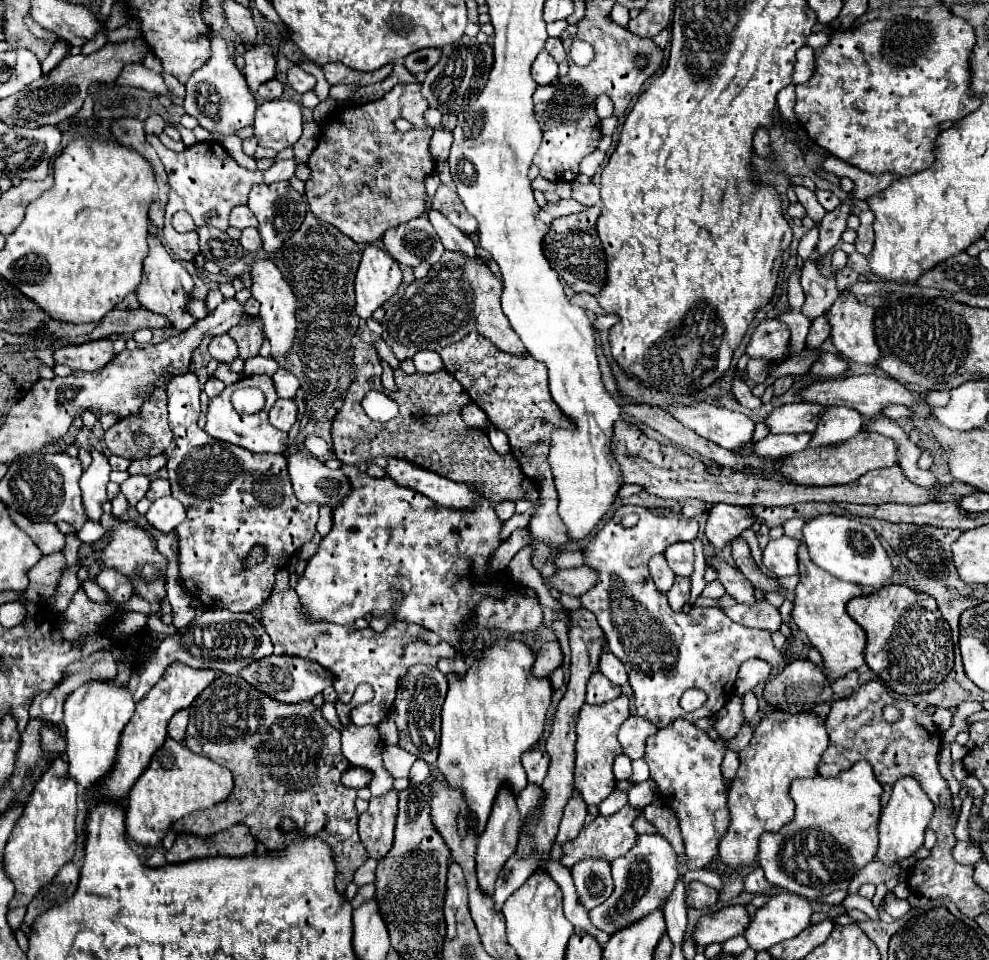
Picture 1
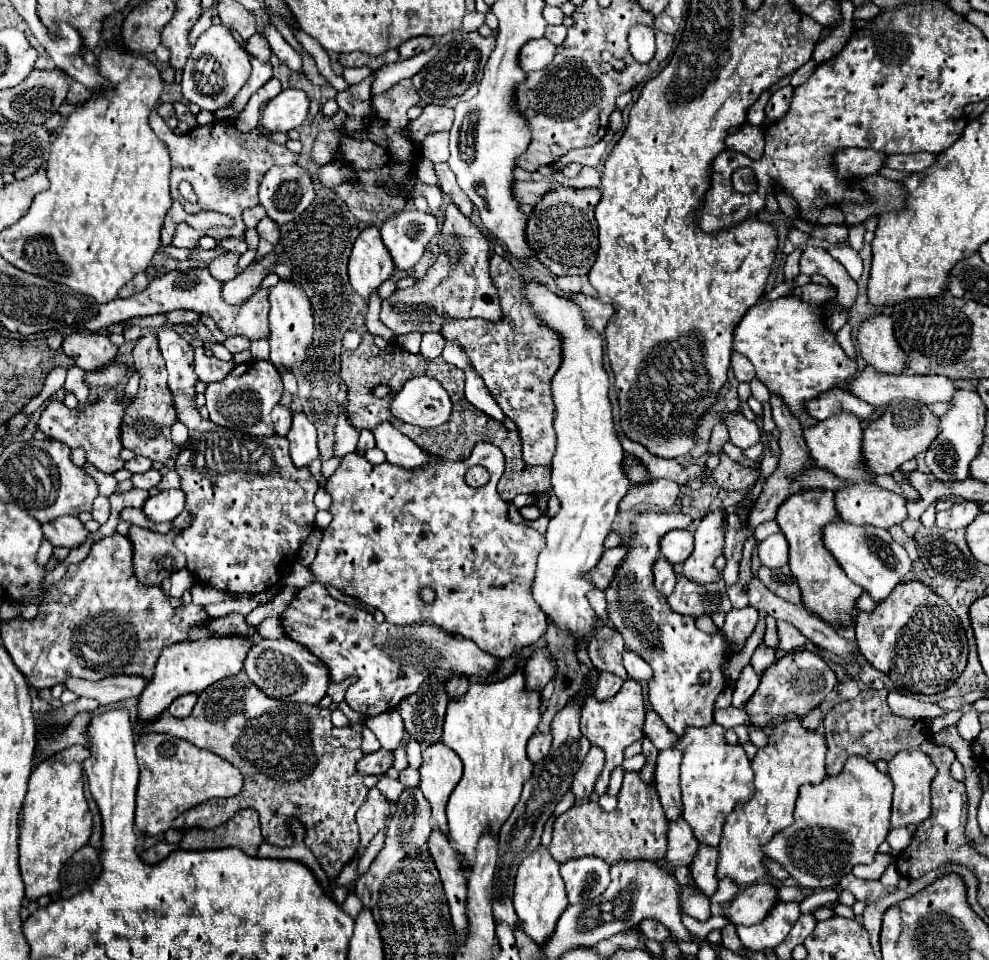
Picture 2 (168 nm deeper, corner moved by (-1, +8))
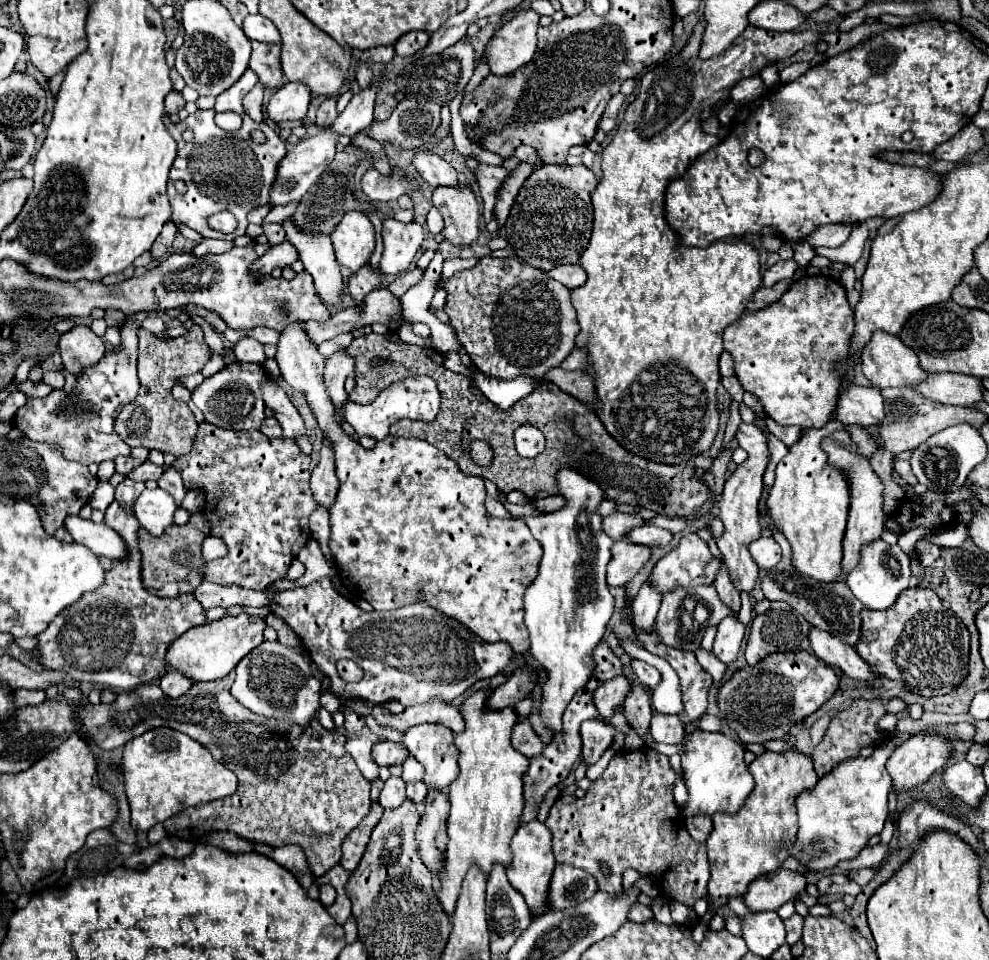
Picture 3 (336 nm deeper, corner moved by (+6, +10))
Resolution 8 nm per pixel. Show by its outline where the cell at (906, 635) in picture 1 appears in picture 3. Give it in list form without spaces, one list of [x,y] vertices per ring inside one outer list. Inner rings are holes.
[[[907,588],[891,610],[861,610],[861,636],[857,654],[877,668],[879,674],[901,682],[919,696],[947,694],[967,676],[969,632],[955,614],[945,608],[931,588]],[[915,640],[919,640],[915,644]]]

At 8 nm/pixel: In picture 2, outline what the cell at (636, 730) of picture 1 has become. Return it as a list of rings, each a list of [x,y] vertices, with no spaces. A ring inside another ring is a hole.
[[[648,710],[648,712],[646,712],[644,734],[652,740],[652,744],[654,744],[658,750],[674,748],[674,744],[678,744],[678,736],[676,736],[674,732],[670,732],[670,728],[664,724],[664,720],[662,720],[654,710]]]

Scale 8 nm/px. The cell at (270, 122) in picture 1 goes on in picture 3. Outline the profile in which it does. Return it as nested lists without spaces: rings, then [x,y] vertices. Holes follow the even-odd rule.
[[[287,82],[271,96],[265,112],[273,122],[303,120],[309,108],[309,100],[311,100],[311,92],[305,84]]]

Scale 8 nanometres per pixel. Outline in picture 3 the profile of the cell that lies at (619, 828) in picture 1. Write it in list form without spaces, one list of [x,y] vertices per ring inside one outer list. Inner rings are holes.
[[[639,748],[637,752],[617,752],[607,770],[591,784],[583,798],[577,798],[575,794],[561,794],[553,804],[545,826],[553,834],[555,860],[591,872],[597,878],[599,890],[607,892],[619,892],[623,872],[627,868],[635,868],[641,874],[661,878],[657,882],[665,896],[693,906],[699,896],[707,894],[709,862],[705,844],[695,842],[685,830],[685,818],[673,800],[673,782],[675,772],[671,770],[667,756],[651,748]],[[603,866],[609,868],[609,874],[603,874]]]

